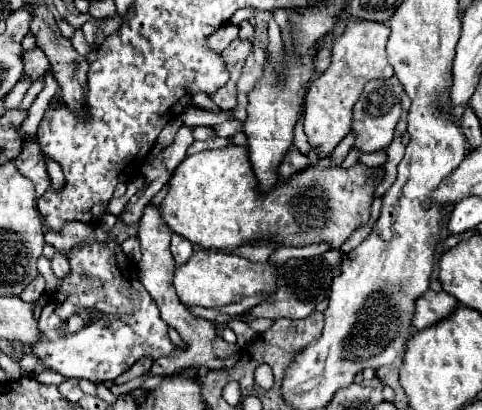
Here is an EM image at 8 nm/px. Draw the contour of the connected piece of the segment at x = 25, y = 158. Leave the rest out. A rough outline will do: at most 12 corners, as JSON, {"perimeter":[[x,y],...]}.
{"perimeter":[[26,140],[18,170],[34,182],[36,196],[50,188],[36,140]]}

